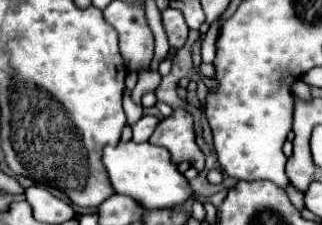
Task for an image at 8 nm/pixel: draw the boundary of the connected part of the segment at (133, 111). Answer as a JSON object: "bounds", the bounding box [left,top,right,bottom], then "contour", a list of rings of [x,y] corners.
{"bounds":[123,96,143,126],"contour":[[[129,96],[123,98],[123,108],[125,108],[125,114],[127,114],[127,124],[129,126],[133,126],[133,122],[137,122],[143,116],[143,106],[133,104],[133,100]]]}

